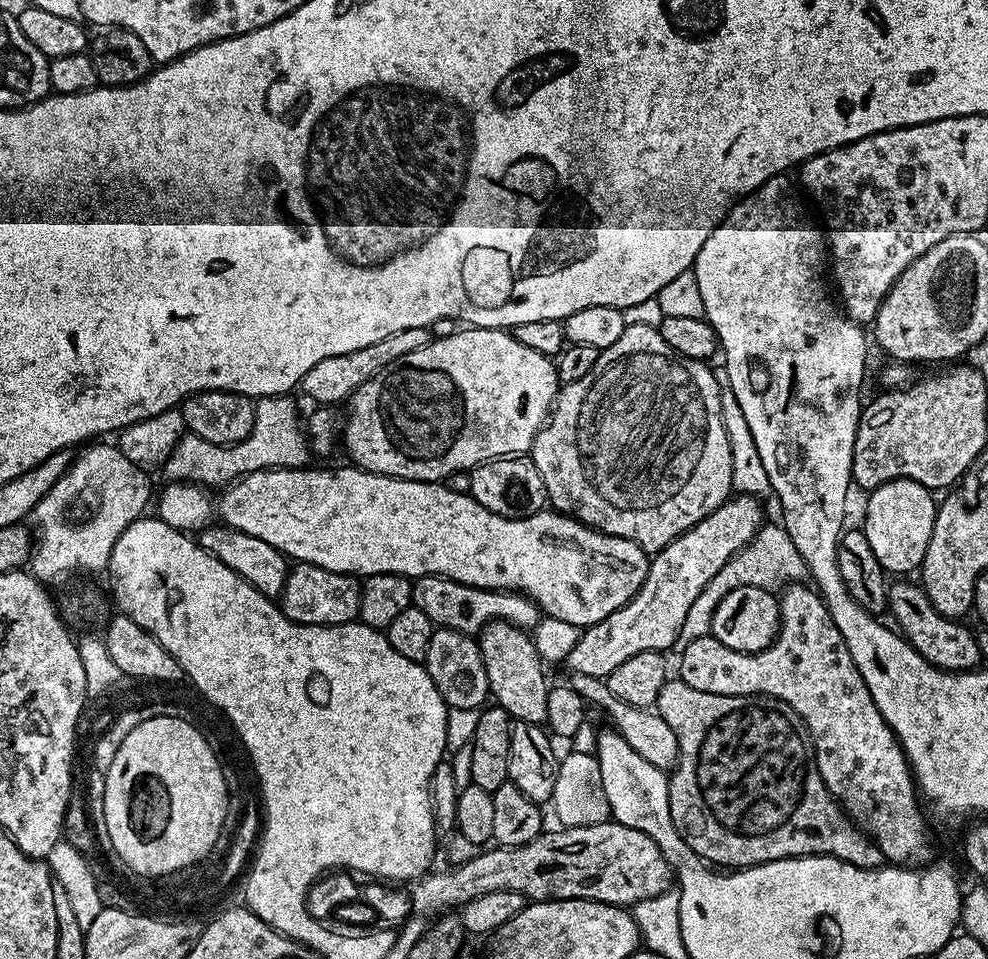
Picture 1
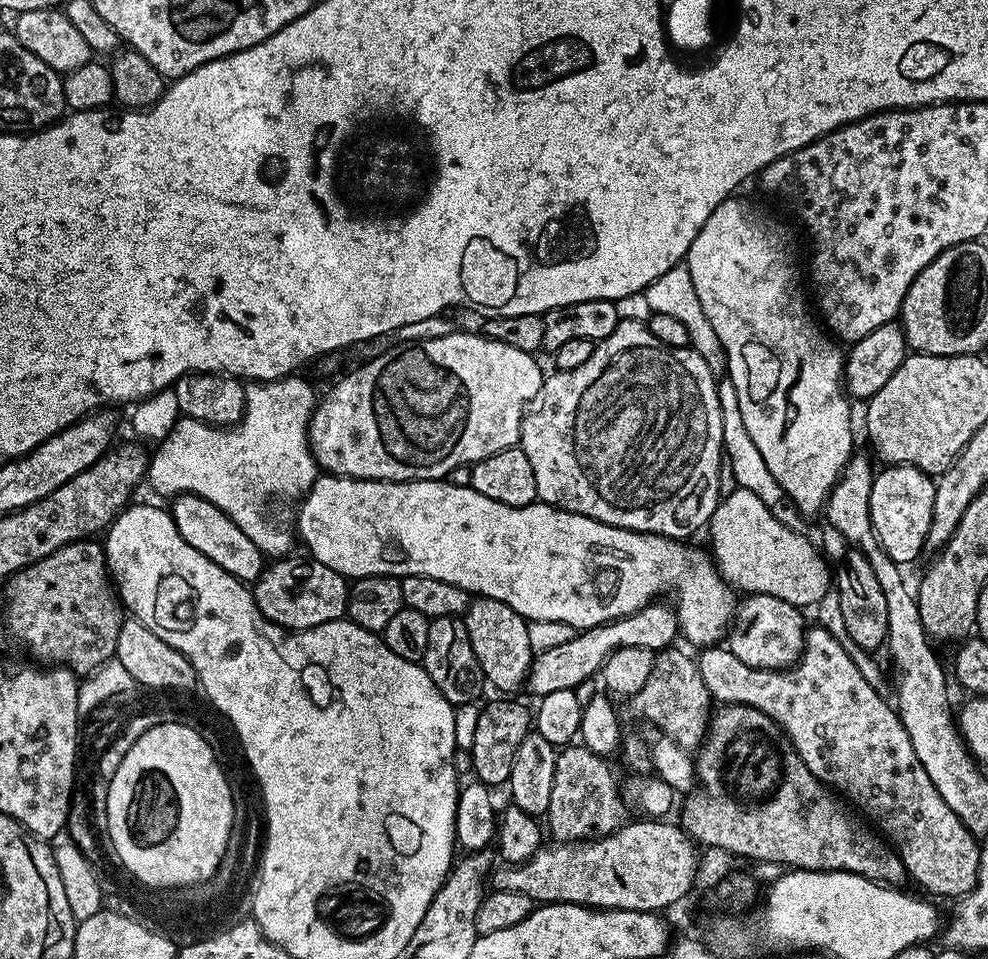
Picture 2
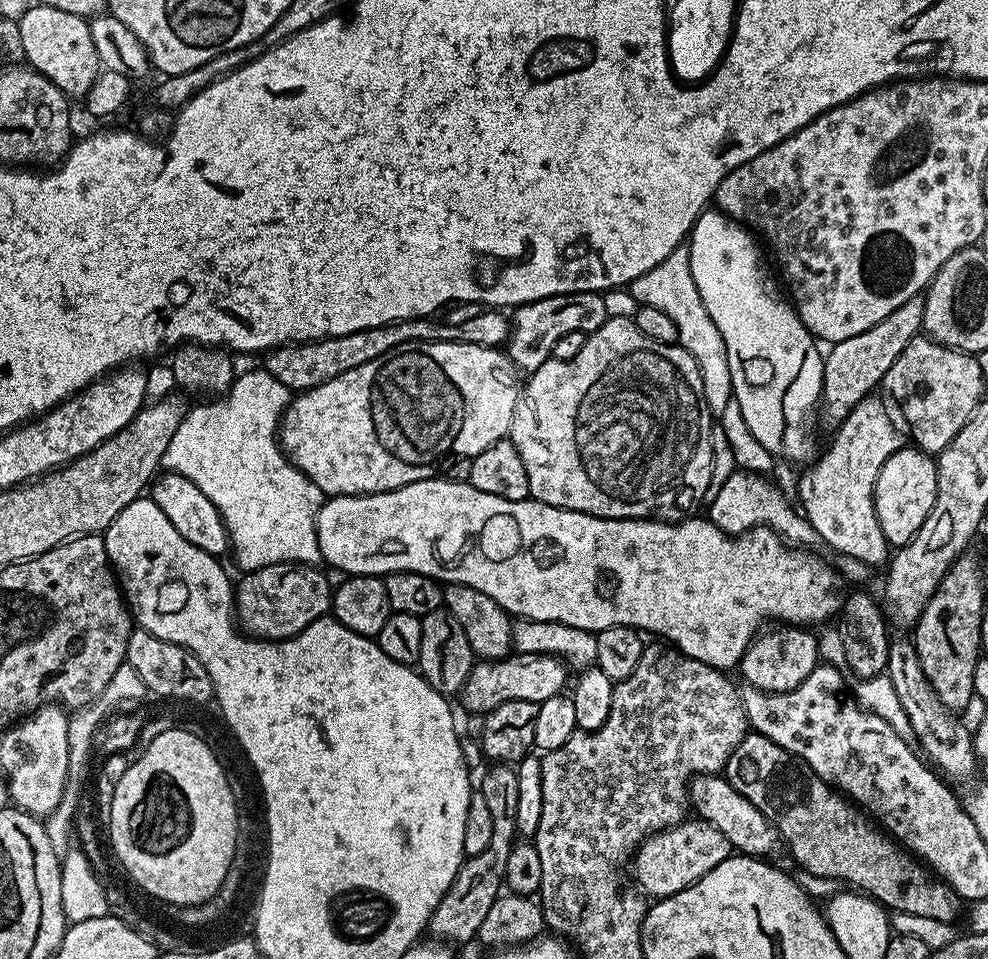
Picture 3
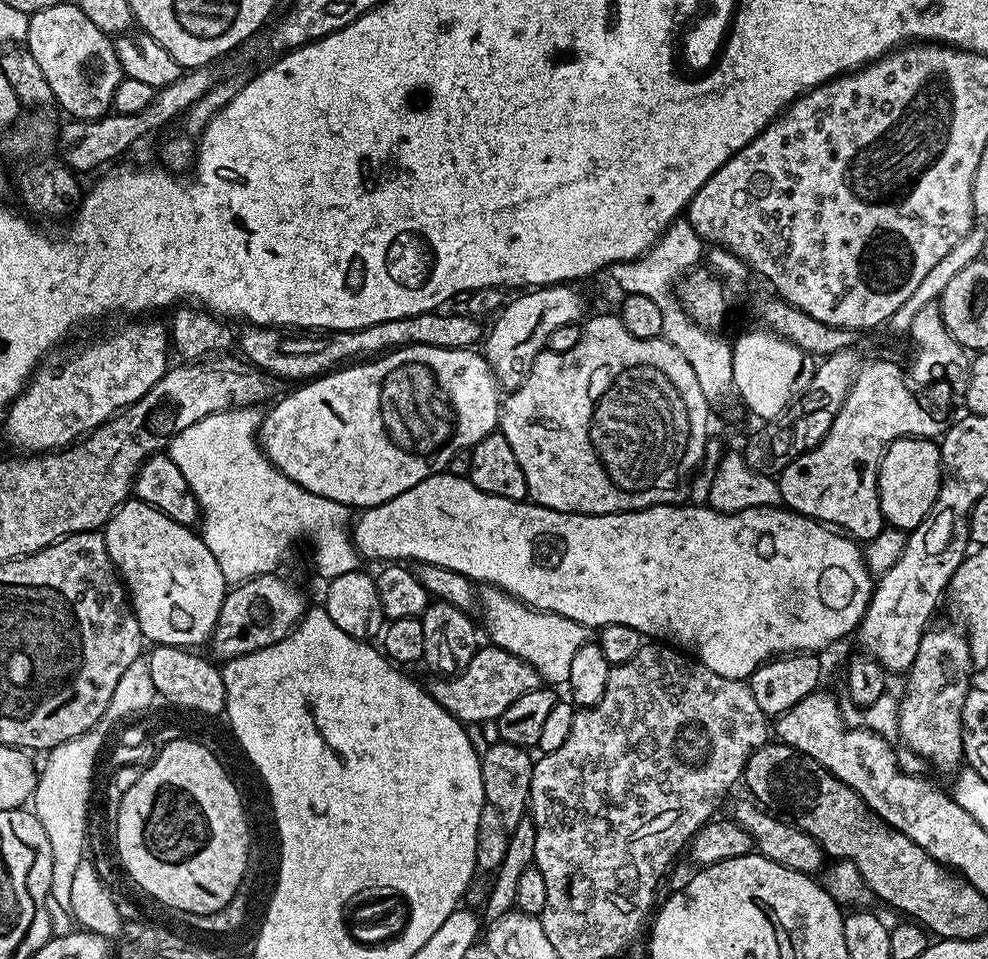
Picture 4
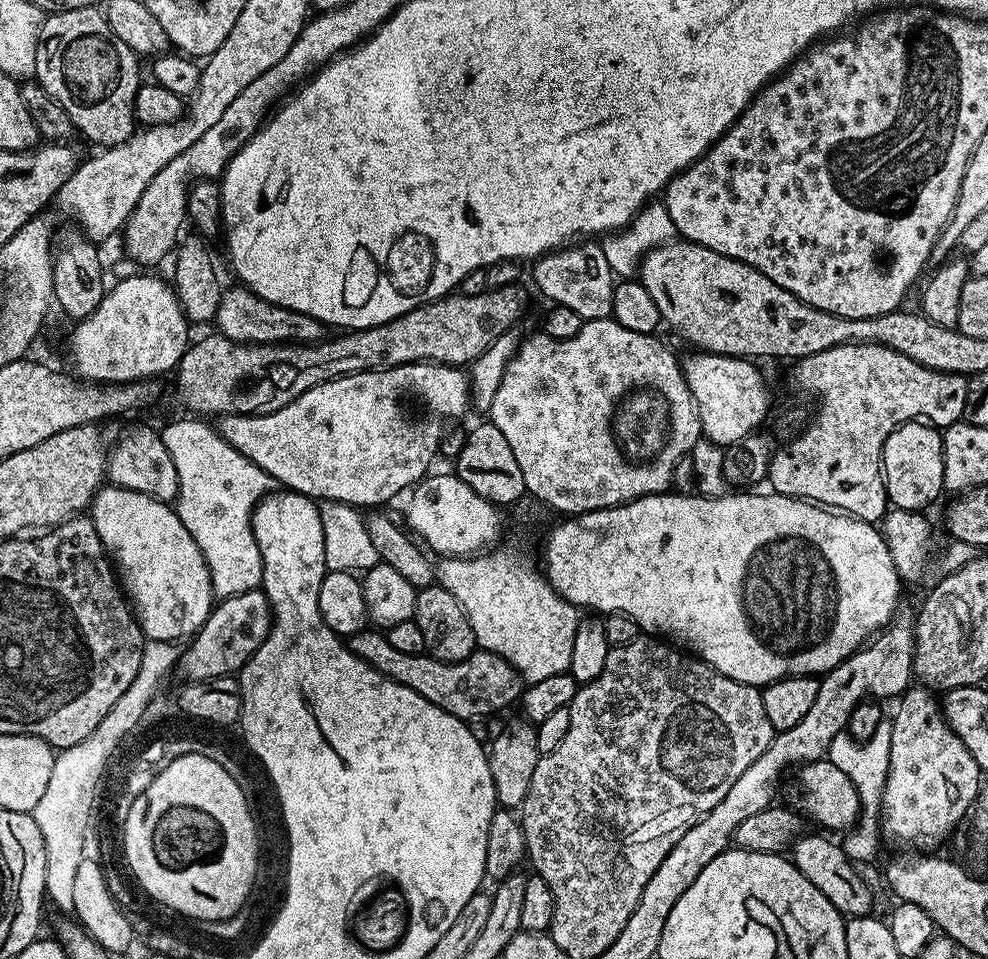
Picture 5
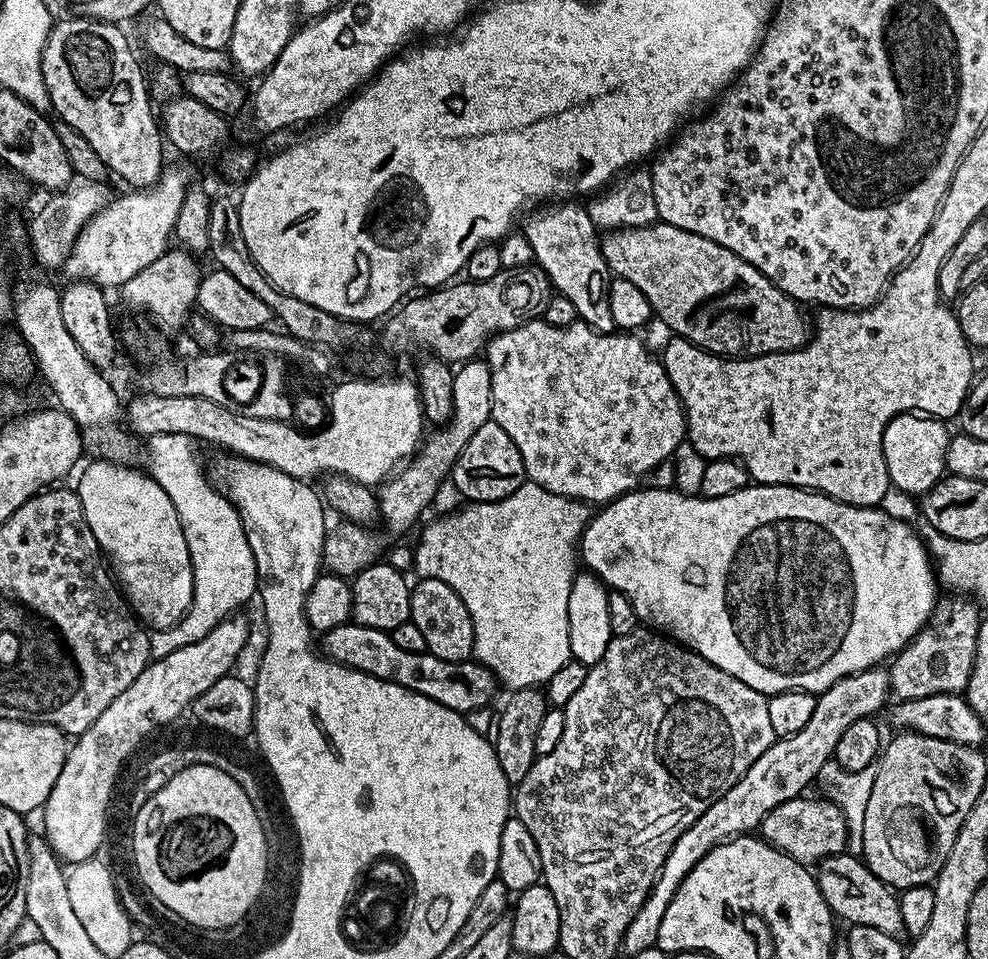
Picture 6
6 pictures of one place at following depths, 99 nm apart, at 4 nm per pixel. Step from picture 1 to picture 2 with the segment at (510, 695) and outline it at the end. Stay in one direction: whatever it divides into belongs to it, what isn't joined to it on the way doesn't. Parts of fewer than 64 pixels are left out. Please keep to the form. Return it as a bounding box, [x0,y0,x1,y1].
[462,596,534,694]

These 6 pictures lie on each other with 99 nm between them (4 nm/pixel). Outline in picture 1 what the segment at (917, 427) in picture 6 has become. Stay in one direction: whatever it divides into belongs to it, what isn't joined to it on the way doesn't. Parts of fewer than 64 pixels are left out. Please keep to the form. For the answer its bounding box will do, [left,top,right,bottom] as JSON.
[862,480,938,573]

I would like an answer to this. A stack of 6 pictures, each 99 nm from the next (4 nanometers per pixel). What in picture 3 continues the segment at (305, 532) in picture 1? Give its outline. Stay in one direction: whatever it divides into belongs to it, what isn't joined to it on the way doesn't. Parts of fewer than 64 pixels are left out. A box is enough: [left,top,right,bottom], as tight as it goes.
[316,478,842,670]

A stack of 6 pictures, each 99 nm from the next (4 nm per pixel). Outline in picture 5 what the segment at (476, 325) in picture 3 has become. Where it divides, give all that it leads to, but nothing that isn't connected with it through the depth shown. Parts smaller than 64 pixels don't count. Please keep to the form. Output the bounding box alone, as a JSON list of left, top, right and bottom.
[214,286,326,344]

